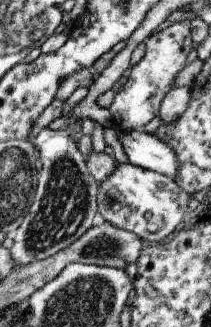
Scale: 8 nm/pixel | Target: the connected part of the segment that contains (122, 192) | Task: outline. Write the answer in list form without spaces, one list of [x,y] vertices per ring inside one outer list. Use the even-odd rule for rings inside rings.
[[[130,162],[116,163],[112,174],[108,174],[108,178],[100,184],[97,191],[97,213],[112,226],[136,234],[145,245],[160,244],[160,242],[171,239],[179,228],[179,224],[184,222],[184,216],[187,216],[189,211],[190,198],[191,196],[184,192],[173,179],[164,174],[134,166]]]

